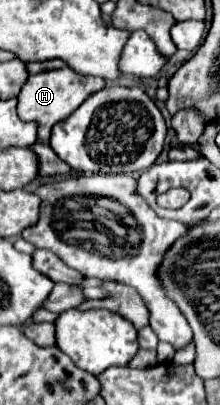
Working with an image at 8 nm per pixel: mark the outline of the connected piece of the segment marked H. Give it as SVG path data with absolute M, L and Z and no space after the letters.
M60 68L60 70L48 70L40 72L34 76L28 76L24 82L20 94L18 94L18 116L26 122L36 122L38 124L38 140L48 144L50 140L50 130L56 122L64 120L70 116L90 94L102 90L106 84L98 76L86 76L78 74L72 68Z

